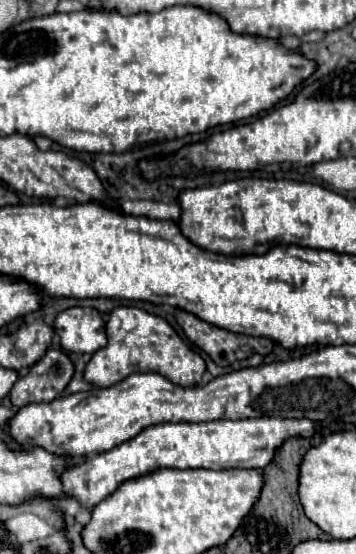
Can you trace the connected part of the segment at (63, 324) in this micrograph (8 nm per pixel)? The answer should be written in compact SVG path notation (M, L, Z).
M68 308L54 320L54 332L68 352L94 354L106 346L104 320L94 308Z

